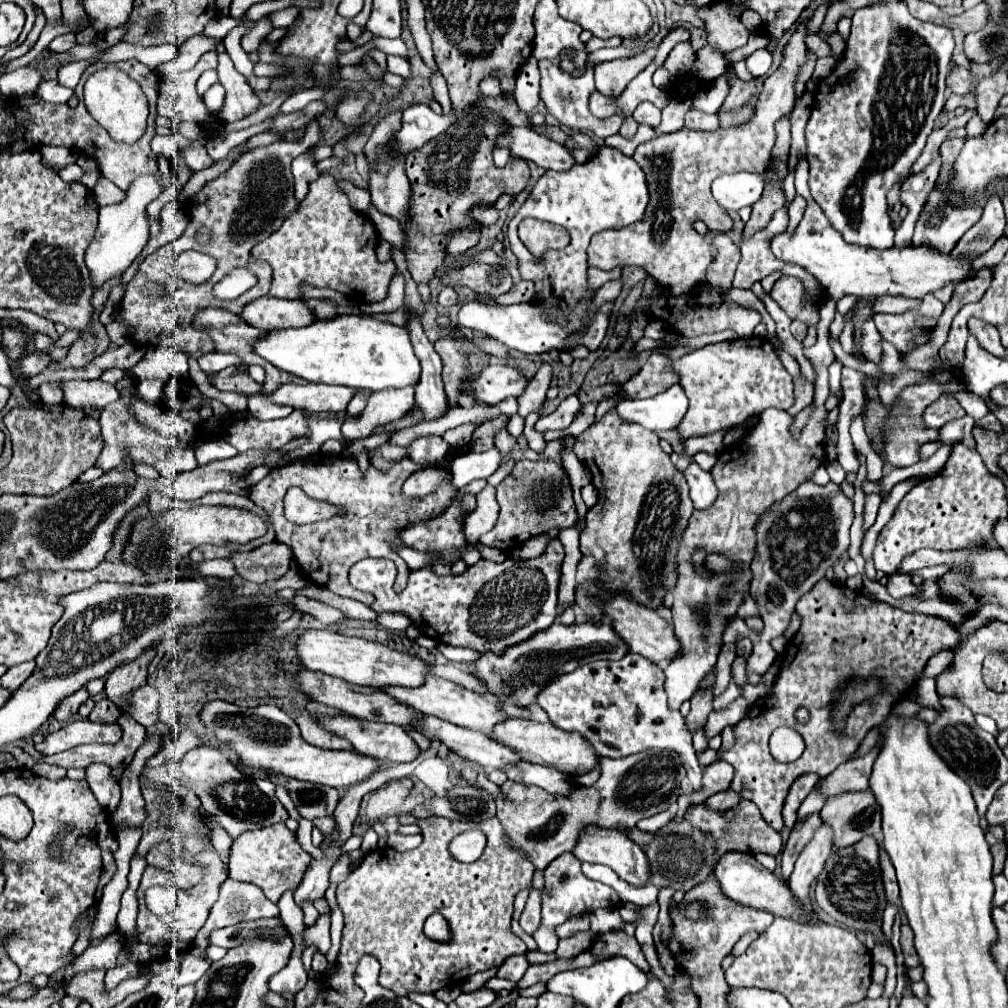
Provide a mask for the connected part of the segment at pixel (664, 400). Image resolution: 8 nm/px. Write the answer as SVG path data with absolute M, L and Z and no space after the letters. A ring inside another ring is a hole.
M679 384L645 399L619 401L615 410L625 422L635 422L647 430L673 430L687 412L687 396Z

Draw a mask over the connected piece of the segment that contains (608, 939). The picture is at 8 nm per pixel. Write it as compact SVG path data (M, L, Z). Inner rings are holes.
M623 930L597 938L595 944L591 946L591 950L599 956L625 956L631 962L635 962L641 970L645 970L645 972L649 970L649 964L641 952L639 942L635 940L635 936L629 936Z

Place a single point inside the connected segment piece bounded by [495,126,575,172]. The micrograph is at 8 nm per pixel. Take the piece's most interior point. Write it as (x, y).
(525, 143)

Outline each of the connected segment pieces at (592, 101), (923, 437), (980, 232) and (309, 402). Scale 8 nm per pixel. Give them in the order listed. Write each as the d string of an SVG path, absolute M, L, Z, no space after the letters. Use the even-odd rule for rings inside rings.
M593 92L589 98L589 108L597 118L609 118L615 114L615 98L603 96L601 92Z
M921 382L921 384L915 384L915 386L909 386L905 388L901 394L899 394L899 400L895 400L895 404L891 406L891 418L887 420L887 426L885 426L885 448L883 448L883 456L885 460L899 468L899 466L911 466L915 462L919 462L919 448L921 444L925 442L931 442L931 440L937 440L939 434L937 430L927 430L923 426L923 420L921 420L921 414L923 410L941 396L941 384L937 382Z
M991 193L988 198L983 216L957 242L957 246L953 248L955 254L963 254L963 250L975 250L975 254L983 254L1001 238L1005 228L1005 212L1001 197Z
M285 384L285 386L279 386L271 394L261 390L261 394L267 396L275 404L301 408L307 412L345 410L355 392L357 390L351 390L349 386L327 386L327 384L305 384L305 386Z

